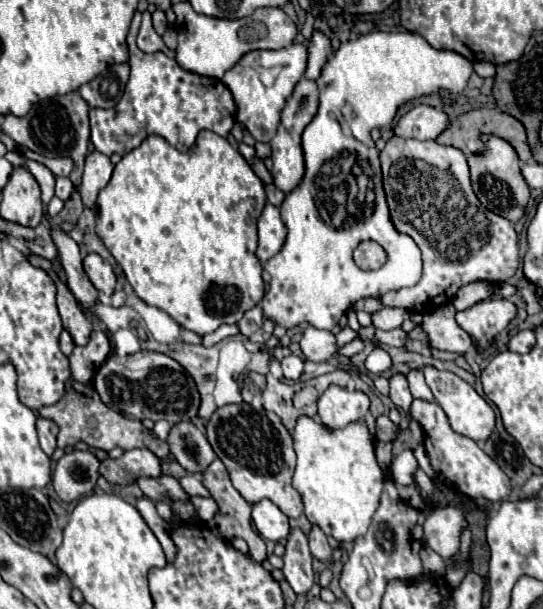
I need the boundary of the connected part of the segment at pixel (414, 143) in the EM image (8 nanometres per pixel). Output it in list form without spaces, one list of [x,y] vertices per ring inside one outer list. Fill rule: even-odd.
[[[394,136],[386,142],[386,148],[380,152],[384,190],[388,196],[388,206],[394,226],[412,236],[418,248],[422,250],[424,272],[416,286],[402,288],[398,292],[388,292],[380,300],[384,306],[396,306],[406,310],[426,310],[430,306],[444,304],[454,298],[454,294],[476,280],[488,280],[492,284],[506,282],[516,274],[518,268],[518,238],[514,226],[502,216],[490,212],[480,204],[470,186],[470,171],[466,164],[466,154],[454,146],[440,146],[434,140],[404,140]]]

